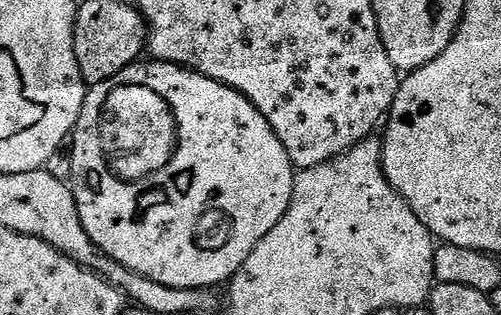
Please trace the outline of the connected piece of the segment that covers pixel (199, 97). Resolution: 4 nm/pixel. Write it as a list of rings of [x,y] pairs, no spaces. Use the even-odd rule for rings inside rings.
[[[145,61],[132,62],[127,68],[123,68],[123,72],[119,72],[102,82],[92,83],[88,87],[83,112],[79,116],[77,126],[71,135],[71,146],[73,142],[73,178],[71,177],[71,185],[75,196],[75,204],[79,208],[79,220],[83,220],[83,228],[87,232],[87,236],[108,258],[113,258],[119,264],[123,264],[151,280],[159,280],[159,284],[167,284],[167,288],[172,290],[217,288],[220,282],[221,285],[228,283],[229,279],[235,276],[235,272],[239,272],[243,260],[247,260],[247,256],[251,256],[251,252],[255,252],[255,244],[259,244],[259,240],[263,240],[263,236],[267,236],[267,232],[271,232],[271,228],[275,228],[275,224],[279,224],[279,220],[283,220],[283,216],[291,204],[295,167],[293,161],[289,158],[287,148],[283,148],[279,136],[273,131],[271,124],[263,116],[263,112],[259,112],[259,108],[255,108],[255,104],[251,104],[251,100],[247,100],[237,90],[224,86],[213,78],[208,78],[206,74],[200,74],[198,70],[190,70],[187,66],[179,66],[176,62]],[[125,85],[152,87],[172,110],[177,125],[176,149],[173,155],[170,156],[168,164],[150,177],[140,178],[137,181],[125,181],[114,174],[108,160],[105,158],[103,144],[100,140],[101,113],[107,103],[107,98],[111,96],[114,87]]]

